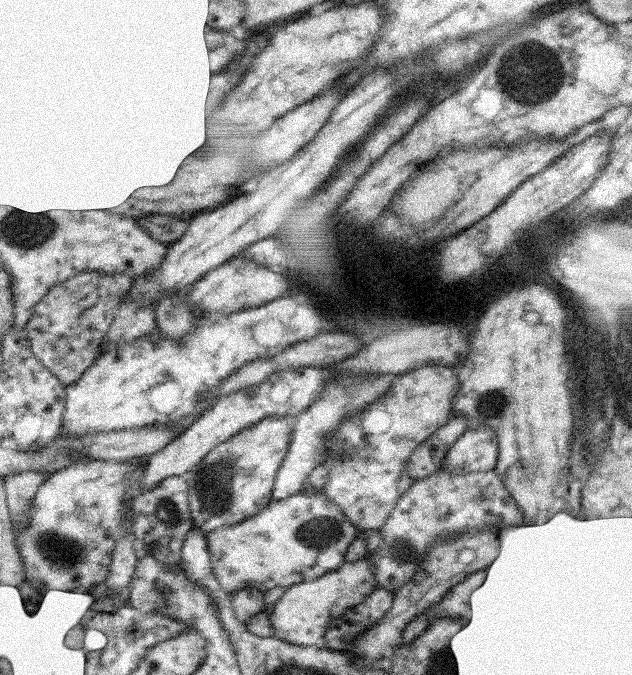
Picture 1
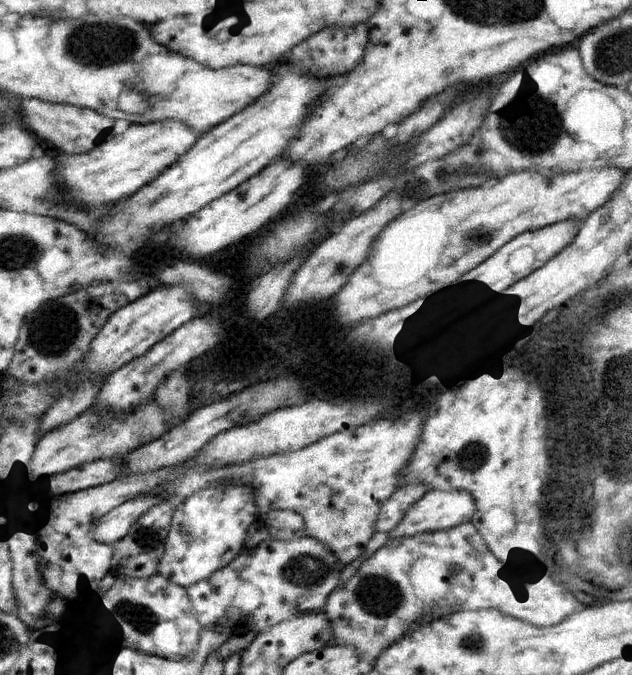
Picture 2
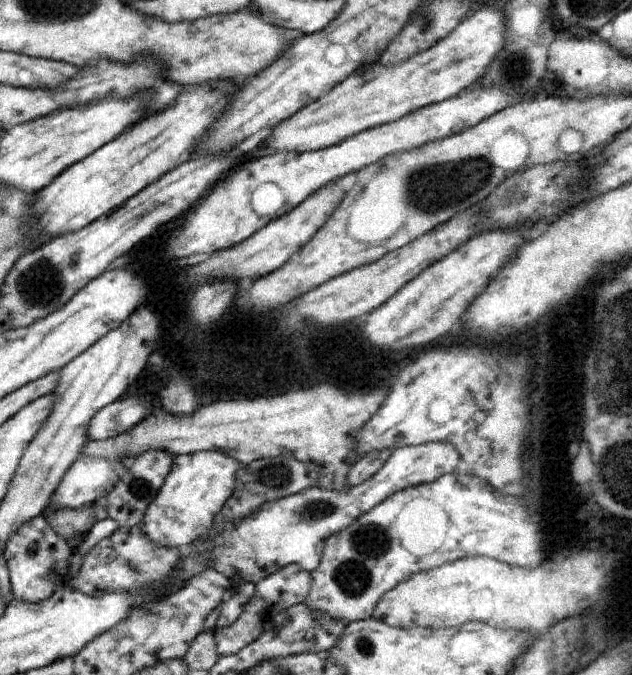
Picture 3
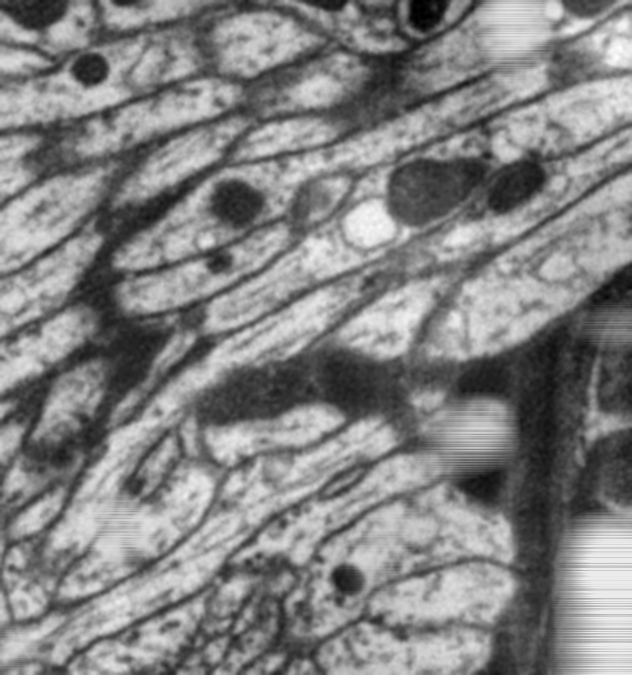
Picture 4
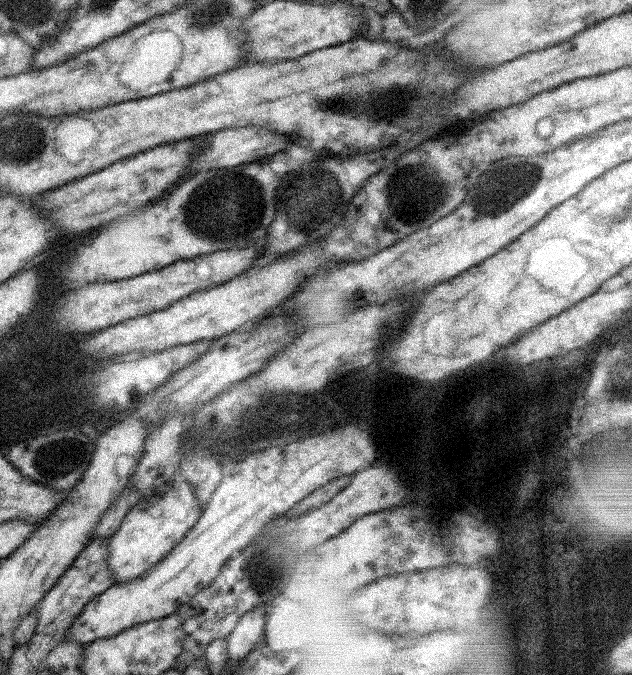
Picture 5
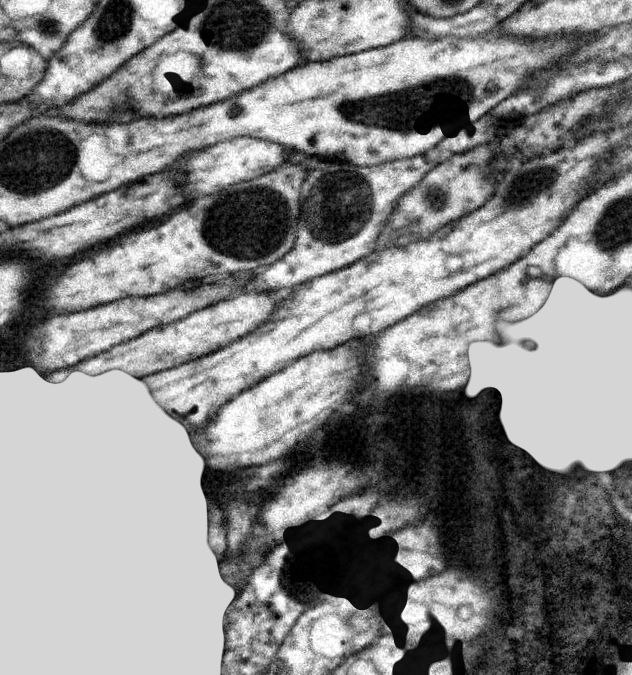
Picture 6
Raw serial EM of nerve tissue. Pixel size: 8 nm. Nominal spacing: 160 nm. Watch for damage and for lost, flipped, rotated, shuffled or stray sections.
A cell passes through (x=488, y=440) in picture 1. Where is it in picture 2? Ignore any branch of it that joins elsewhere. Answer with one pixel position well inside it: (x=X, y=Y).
(x=438, y=510)

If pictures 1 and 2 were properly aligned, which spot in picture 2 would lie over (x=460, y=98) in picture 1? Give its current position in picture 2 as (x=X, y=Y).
(x=461, y=146)

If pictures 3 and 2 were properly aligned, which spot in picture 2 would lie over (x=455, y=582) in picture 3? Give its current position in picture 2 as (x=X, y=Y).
(x=456, y=639)

